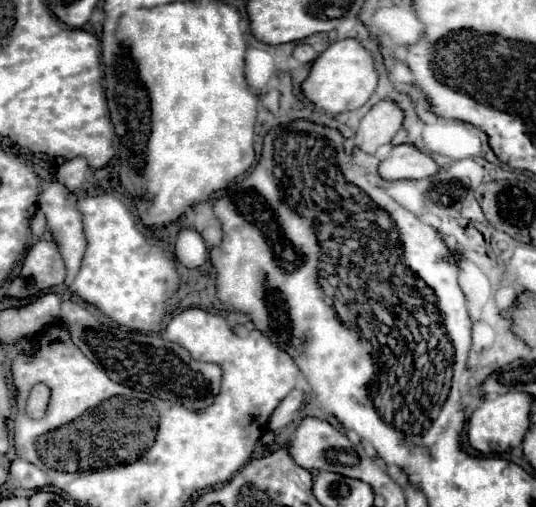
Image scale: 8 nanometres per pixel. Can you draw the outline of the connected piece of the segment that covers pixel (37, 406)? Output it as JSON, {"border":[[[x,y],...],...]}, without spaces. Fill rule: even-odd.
{"border":[[[37,384],[31,390],[31,396],[27,400],[27,412],[31,418],[43,418],[47,412],[47,404],[51,398],[51,390],[45,384]]]}

